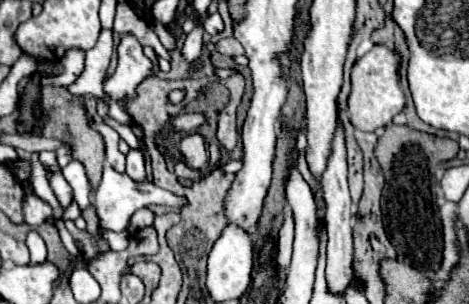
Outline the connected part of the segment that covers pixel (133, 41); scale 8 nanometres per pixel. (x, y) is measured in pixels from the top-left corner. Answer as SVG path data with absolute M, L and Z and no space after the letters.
M126 33L118 43L118 67L110 79L104 81L104 91L112 99L132 99L134 87L150 75L152 63L144 57L142 45L132 33Z

